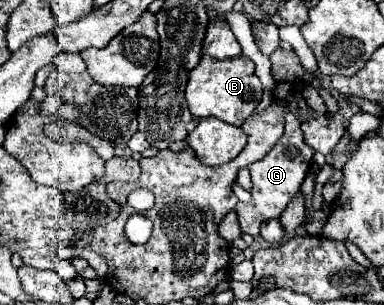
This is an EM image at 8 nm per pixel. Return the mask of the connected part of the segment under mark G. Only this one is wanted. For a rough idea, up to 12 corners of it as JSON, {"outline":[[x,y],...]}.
{"outline":[[300,120],[256,164],[252,200],[238,204],[244,234],[278,218],[300,192],[314,158]]}

